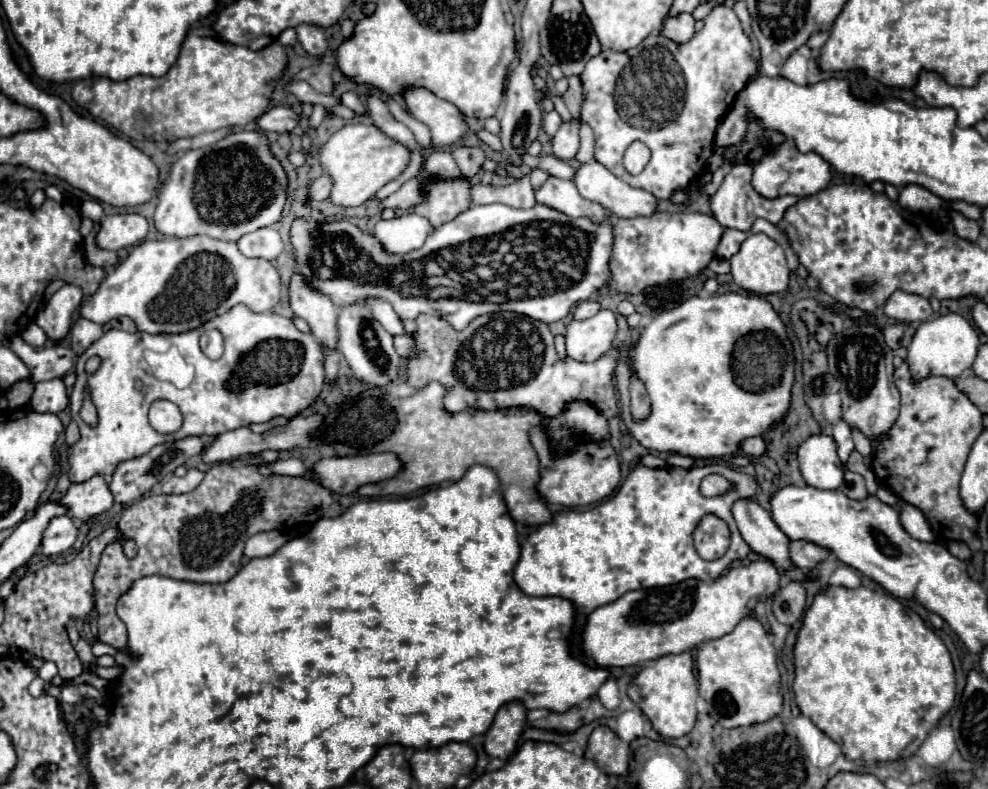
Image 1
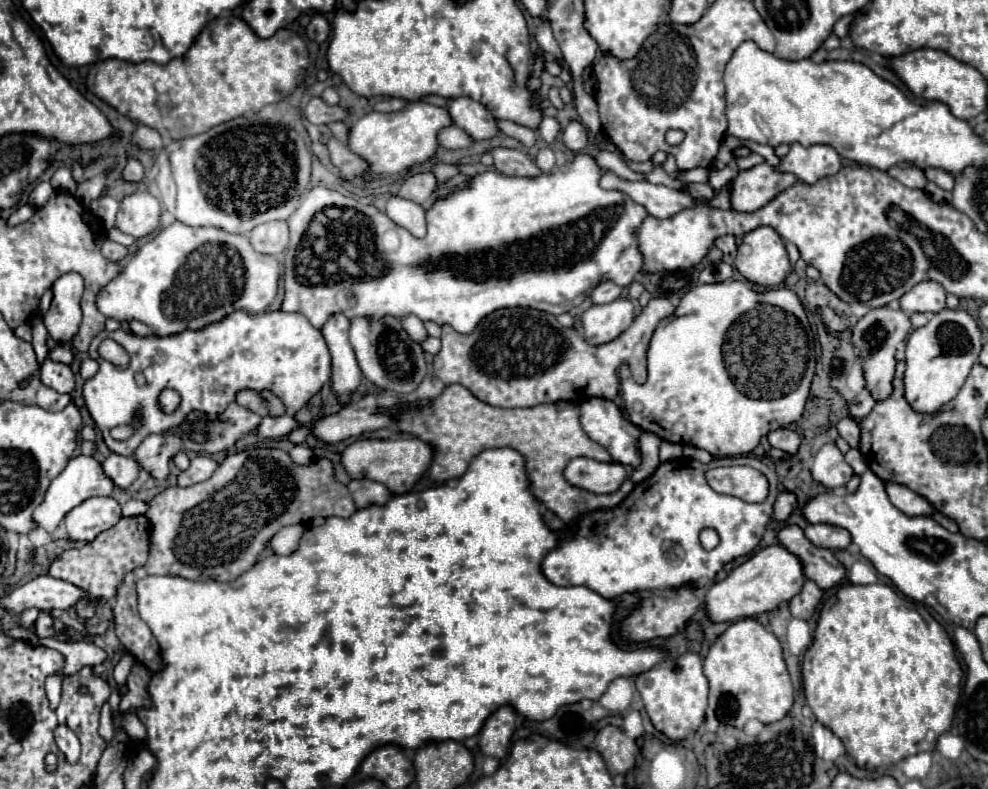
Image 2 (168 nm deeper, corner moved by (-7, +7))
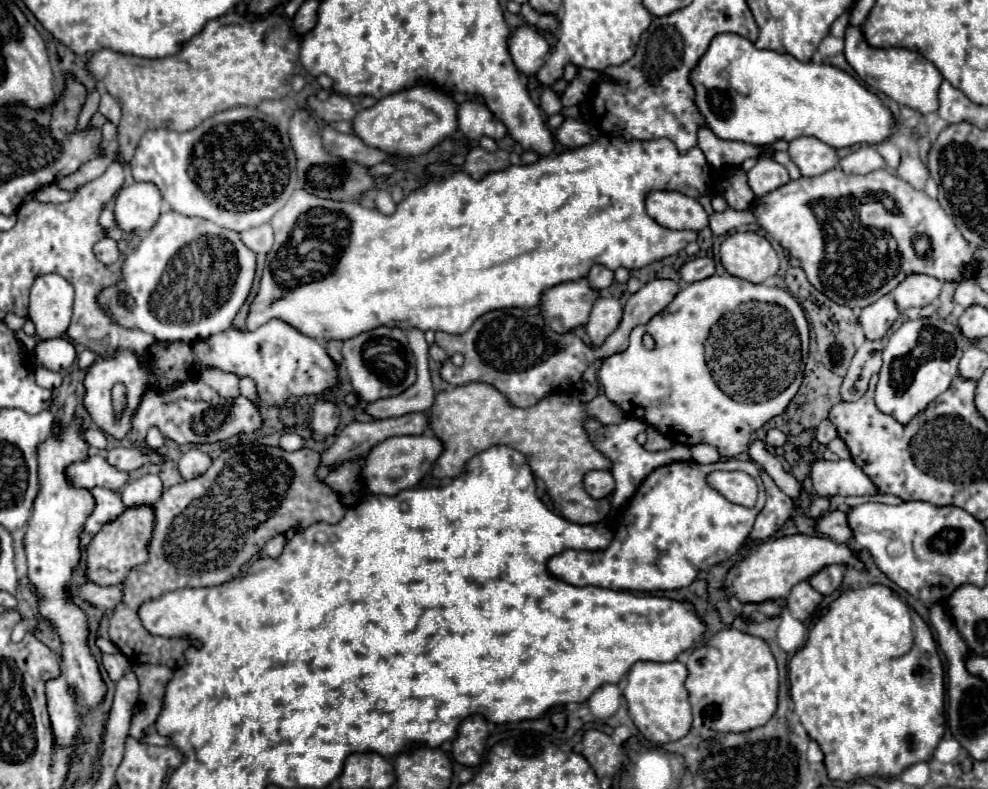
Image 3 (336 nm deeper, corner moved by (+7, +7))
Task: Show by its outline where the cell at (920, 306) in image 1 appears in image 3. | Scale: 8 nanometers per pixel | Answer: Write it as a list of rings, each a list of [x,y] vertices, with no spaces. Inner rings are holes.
[[[914,273],[914,275],[908,275],[892,291],[892,299],[902,309],[926,307],[926,305],[930,305],[930,303],[934,303],[938,299],[940,289],[942,289],[942,283],[936,277]]]

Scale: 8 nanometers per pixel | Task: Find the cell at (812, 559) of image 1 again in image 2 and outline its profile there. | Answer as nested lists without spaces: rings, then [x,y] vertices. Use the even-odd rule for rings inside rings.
[[[808,525],[804,529],[804,535],[812,545],[822,549],[832,549],[832,551],[846,549],[852,543],[850,533],[846,533],[846,529],[838,529],[832,525]]]

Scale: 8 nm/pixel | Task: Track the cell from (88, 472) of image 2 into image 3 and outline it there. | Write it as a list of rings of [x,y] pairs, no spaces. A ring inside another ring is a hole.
[[[90,457],[88,461],[72,463],[68,469],[68,479],[76,487],[106,487],[106,489],[120,489],[130,481],[126,471],[112,467],[104,457]]]

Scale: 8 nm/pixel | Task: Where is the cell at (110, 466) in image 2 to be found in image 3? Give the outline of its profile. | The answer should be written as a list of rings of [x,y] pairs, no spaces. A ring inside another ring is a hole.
[[[144,445],[144,447],[118,447],[118,449],[110,449],[108,451],[108,463],[110,465],[116,465],[118,469],[124,469],[124,471],[134,471],[142,465],[148,465],[148,463],[164,463],[164,455],[160,455],[156,449]]]

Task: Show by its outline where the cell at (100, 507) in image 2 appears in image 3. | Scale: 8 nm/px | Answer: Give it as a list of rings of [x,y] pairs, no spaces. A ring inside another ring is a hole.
[[[94,487],[92,489],[92,495],[96,499],[96,509],[88,517],[88,521],[86,521],[86,533],[96,535],[106,523],[110,523],[116,517],[120,517],[126,511],[126,505],[122,503],[120,493],[118,491],[112,491],[112,489]]]

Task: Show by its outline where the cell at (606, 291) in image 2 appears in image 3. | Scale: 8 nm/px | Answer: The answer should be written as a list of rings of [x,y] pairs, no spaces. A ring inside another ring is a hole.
[[[594,265],[588,273],[588,279],[596,291],[606,291],[614,281],[614,273],[610,269],[606,269],[604,265]]]

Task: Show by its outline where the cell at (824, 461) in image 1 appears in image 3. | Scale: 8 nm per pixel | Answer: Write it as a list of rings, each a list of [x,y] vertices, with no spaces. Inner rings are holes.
[[[814,461],[810,473],[812,485],[820,497],[848,497],[848,495],[876,495],[868,475],[852,461]]]

